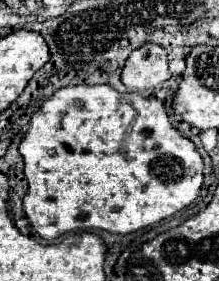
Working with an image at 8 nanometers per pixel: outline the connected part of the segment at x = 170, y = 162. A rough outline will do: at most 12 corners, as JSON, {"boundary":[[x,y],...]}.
{"boundary":[[53,93],[19,143],[41,239],[191,205],[203,159],[159,99]]}

